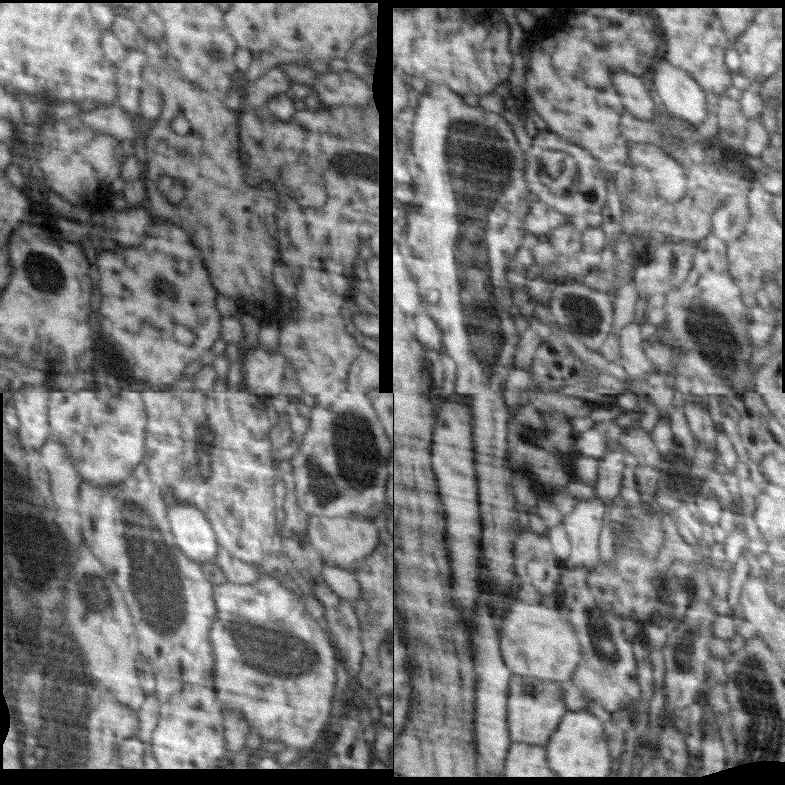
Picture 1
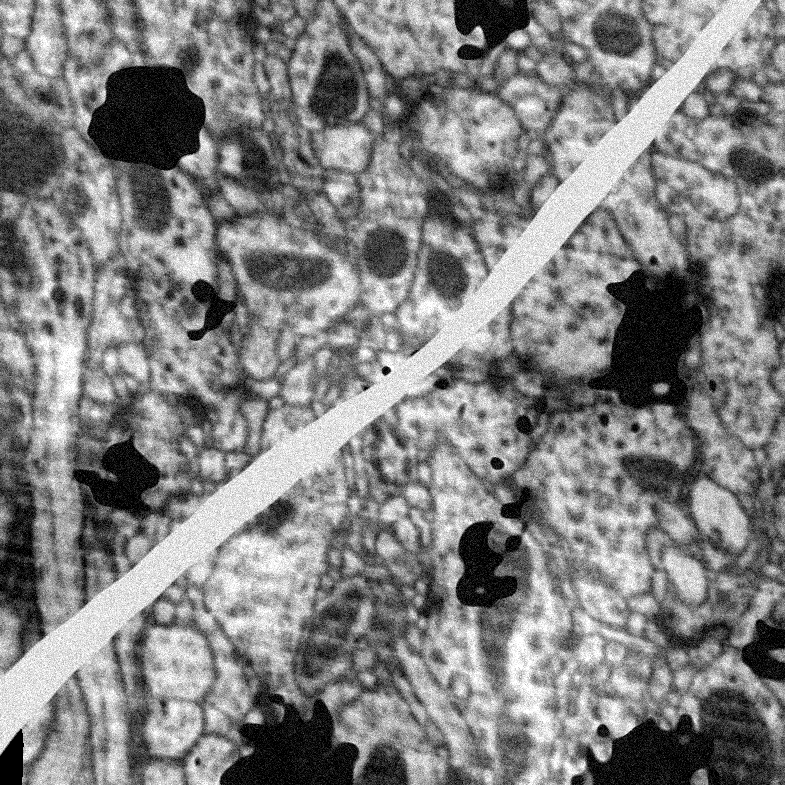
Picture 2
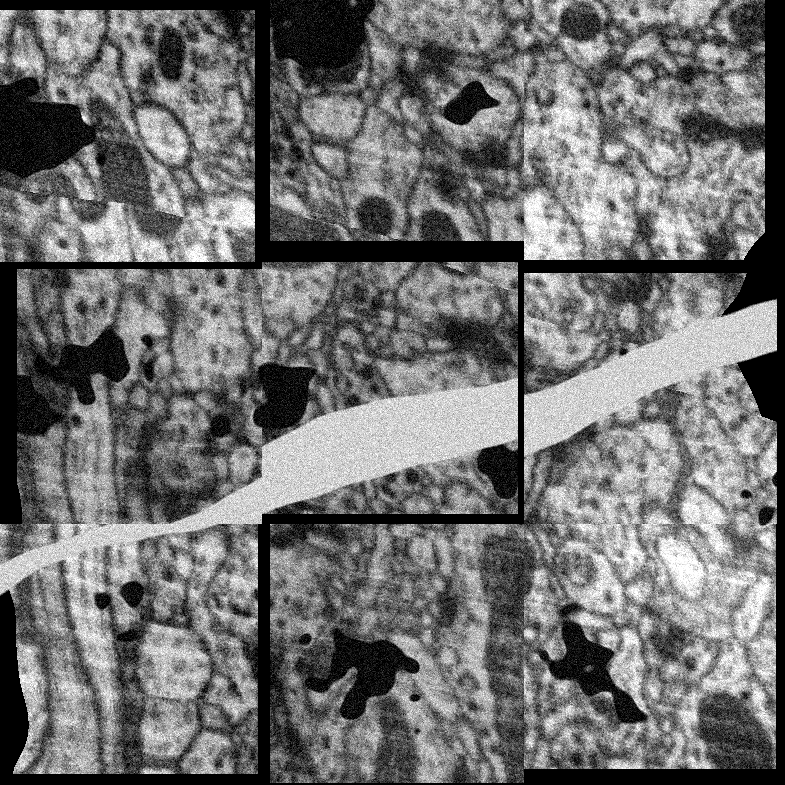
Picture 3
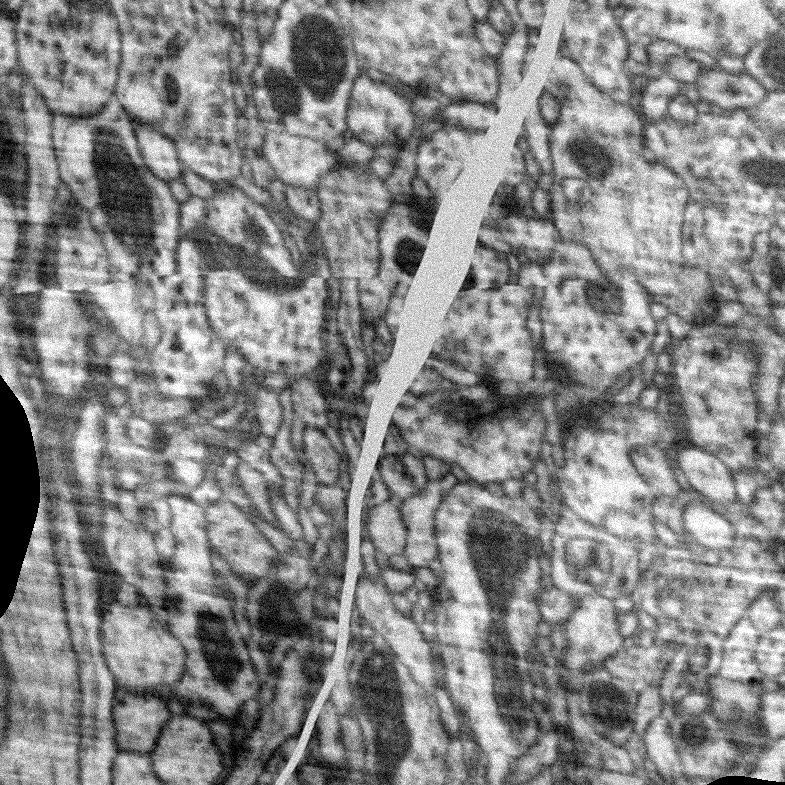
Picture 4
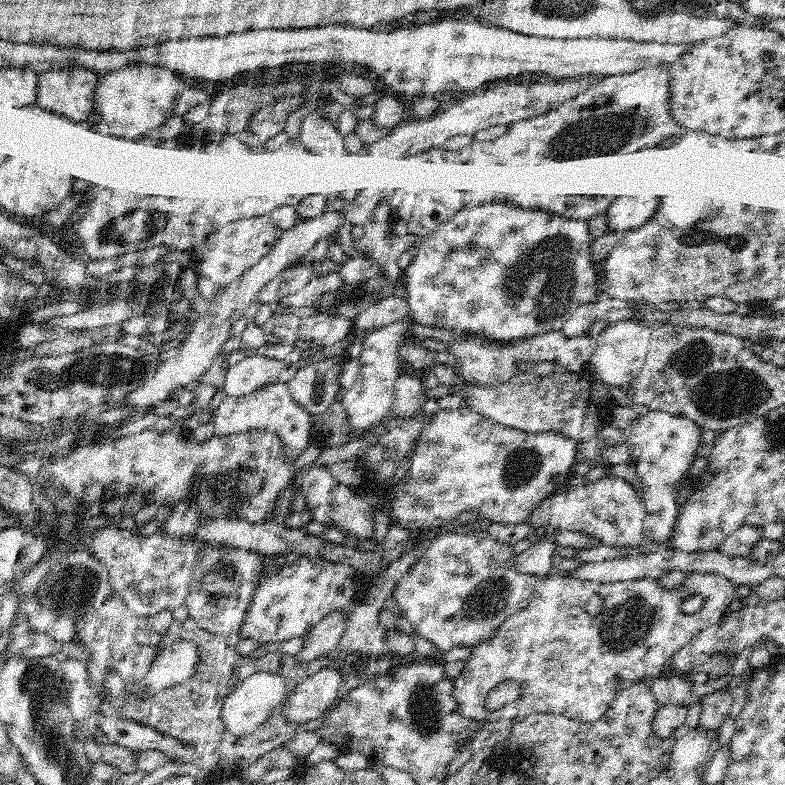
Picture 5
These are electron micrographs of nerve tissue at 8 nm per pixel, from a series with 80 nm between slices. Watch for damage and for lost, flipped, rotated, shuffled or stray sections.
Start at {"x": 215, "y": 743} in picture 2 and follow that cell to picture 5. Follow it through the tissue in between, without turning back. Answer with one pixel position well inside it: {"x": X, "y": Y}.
{"x": 26, "y": 188}

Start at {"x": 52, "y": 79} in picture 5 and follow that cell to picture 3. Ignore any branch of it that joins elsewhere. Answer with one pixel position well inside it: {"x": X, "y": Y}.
{"x": 167, "y": 730}

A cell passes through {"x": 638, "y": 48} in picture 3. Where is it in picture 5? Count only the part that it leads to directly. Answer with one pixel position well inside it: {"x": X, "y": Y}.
{"x": 676, "y": 690}

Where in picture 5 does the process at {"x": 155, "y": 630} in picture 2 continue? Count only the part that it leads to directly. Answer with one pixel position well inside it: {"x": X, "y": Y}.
{"x": 139, "y": 98}

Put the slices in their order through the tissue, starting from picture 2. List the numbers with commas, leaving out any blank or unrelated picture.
2, 3, 1, 4, 5

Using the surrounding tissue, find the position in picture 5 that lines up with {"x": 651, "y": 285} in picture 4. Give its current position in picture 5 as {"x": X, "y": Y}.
{"x": 495, "y": 650}

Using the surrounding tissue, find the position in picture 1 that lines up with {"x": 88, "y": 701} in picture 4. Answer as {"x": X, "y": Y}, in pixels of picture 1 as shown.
{"x": 478, "y": 698}

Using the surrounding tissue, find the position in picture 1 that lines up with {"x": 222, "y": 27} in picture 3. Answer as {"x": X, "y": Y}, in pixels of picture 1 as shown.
{"x": 255, "y": 421}

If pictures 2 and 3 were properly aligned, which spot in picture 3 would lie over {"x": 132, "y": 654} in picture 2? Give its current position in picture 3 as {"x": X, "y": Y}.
{"x": 137, "y": 653}

